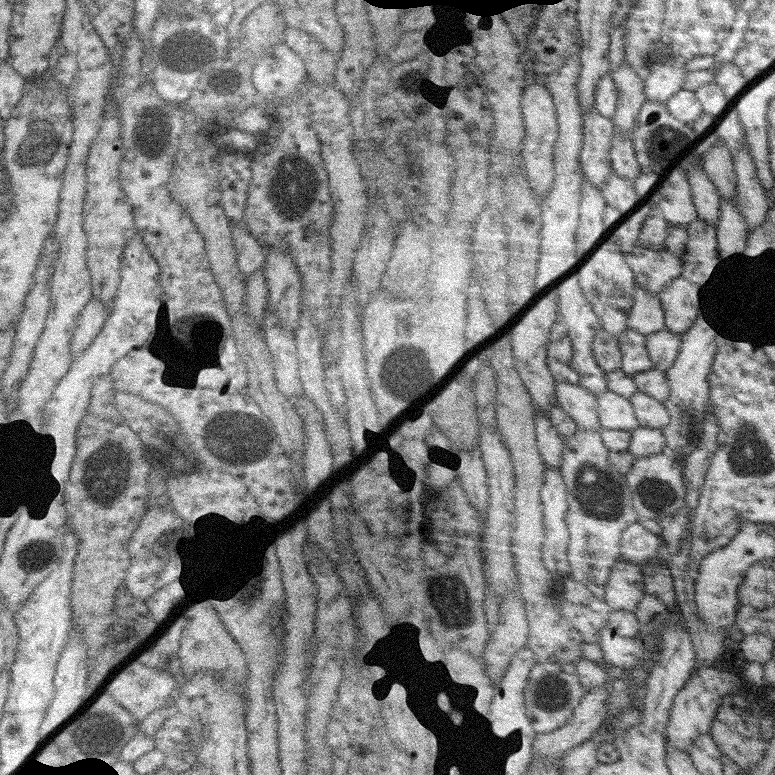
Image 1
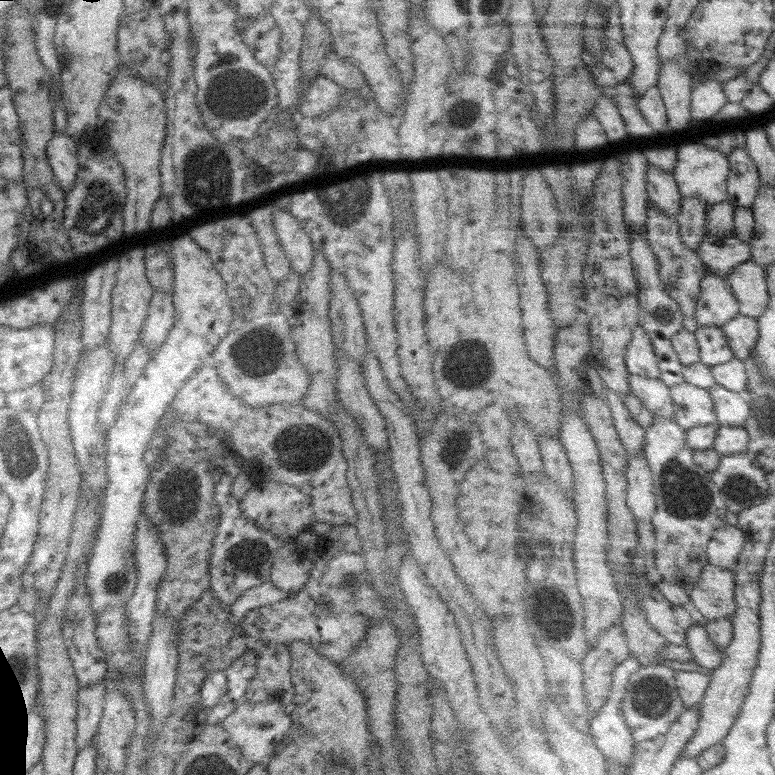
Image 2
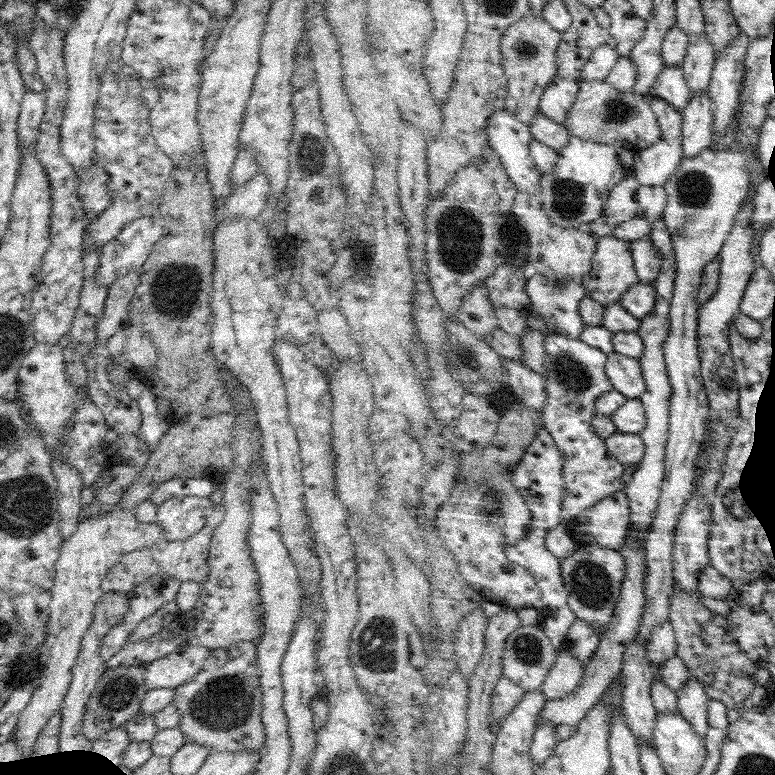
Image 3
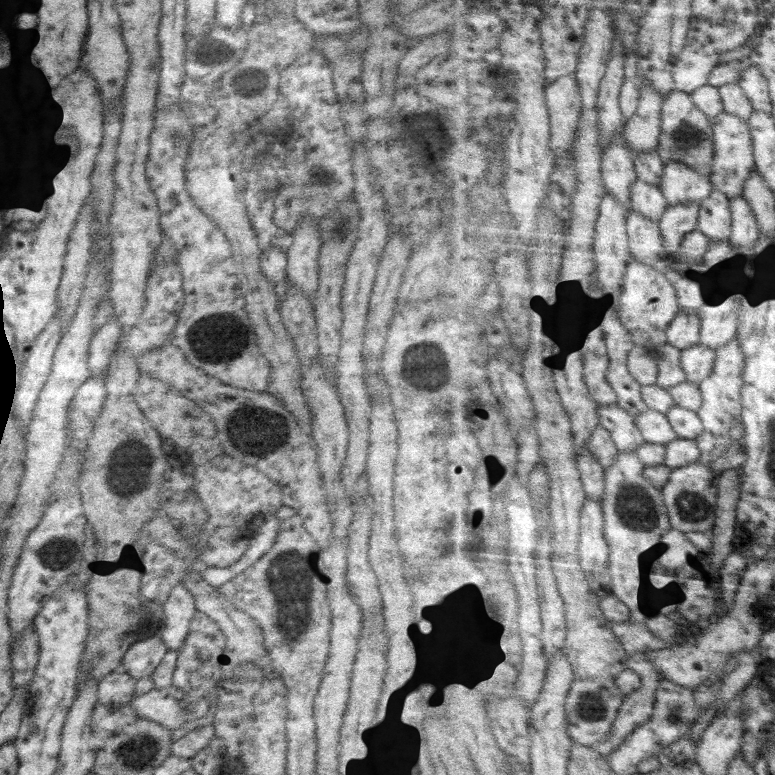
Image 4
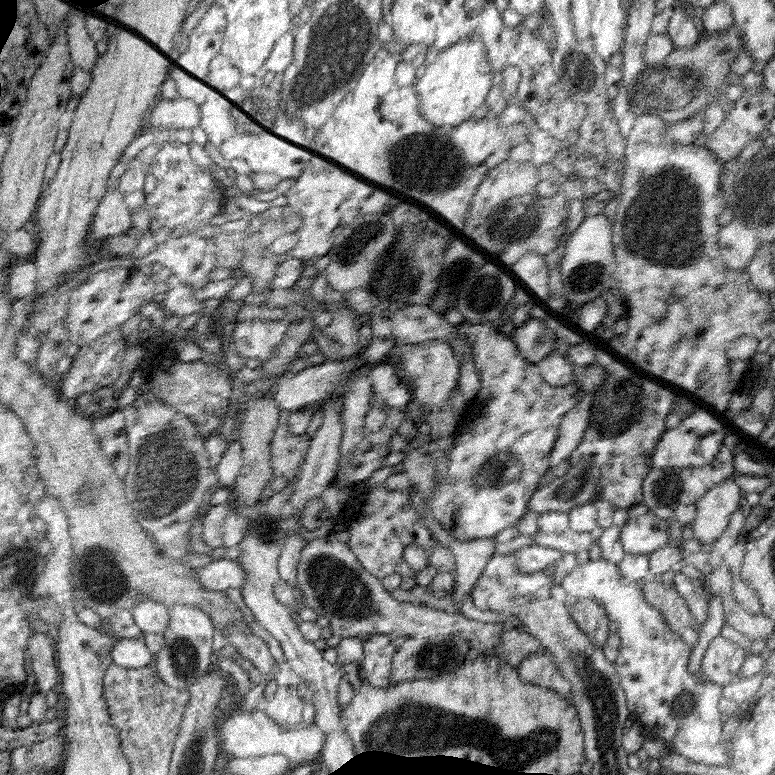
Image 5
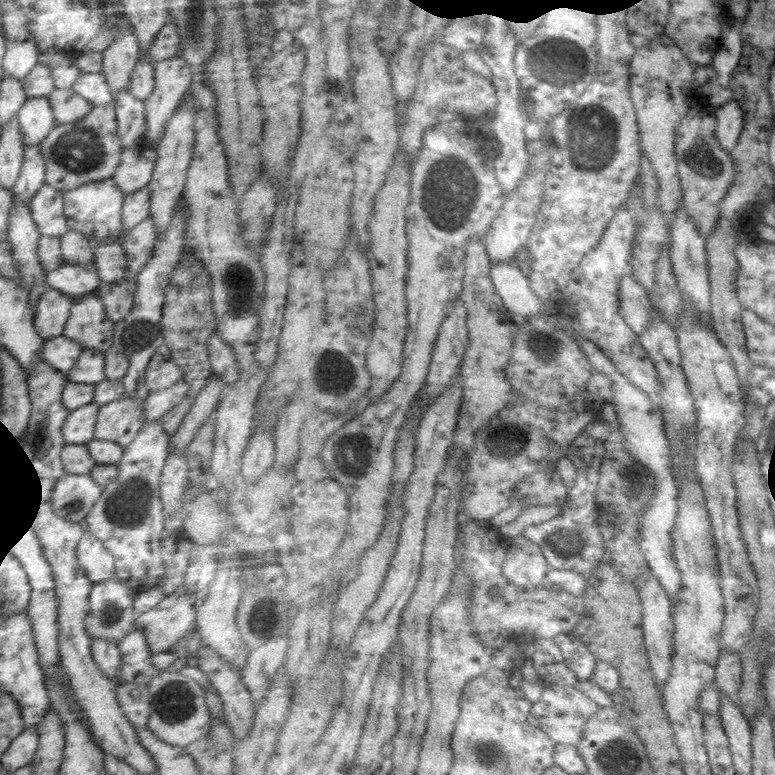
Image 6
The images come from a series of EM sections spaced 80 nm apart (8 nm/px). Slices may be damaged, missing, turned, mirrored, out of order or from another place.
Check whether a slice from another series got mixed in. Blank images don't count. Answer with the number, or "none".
5

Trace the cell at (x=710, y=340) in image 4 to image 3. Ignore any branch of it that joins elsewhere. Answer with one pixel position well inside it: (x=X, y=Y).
(x=649, y=257)

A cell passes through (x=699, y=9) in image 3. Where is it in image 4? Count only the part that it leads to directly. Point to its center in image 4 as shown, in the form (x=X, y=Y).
(x=773, y=162)

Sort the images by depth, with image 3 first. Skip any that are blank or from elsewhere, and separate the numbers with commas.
3, 6, 2, 1, 4

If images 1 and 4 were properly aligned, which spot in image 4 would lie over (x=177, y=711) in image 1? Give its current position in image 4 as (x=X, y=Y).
(x=219, y=728)

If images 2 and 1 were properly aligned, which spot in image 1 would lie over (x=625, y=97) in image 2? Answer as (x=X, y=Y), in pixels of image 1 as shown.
(x=578, y=79)

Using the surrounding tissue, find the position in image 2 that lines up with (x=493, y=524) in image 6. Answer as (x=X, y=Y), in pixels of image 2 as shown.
(x=322, y=532)

